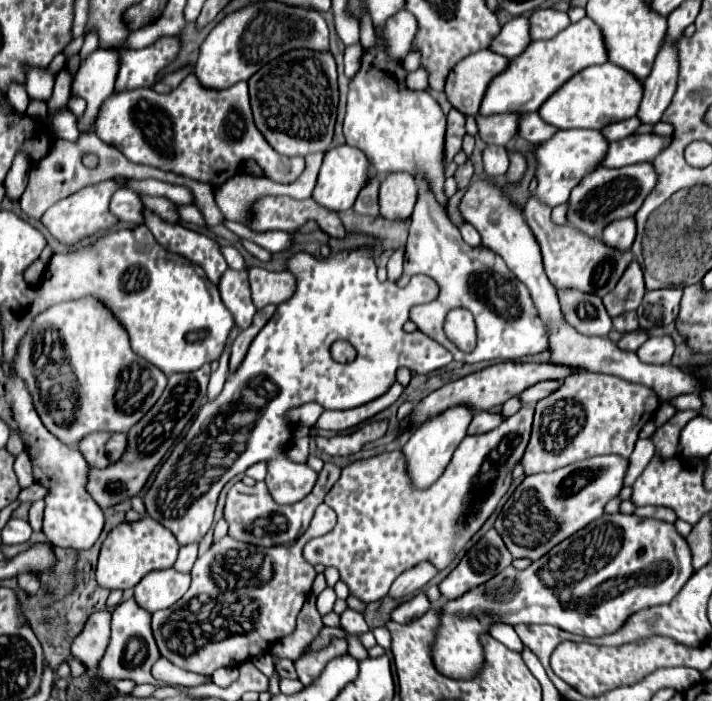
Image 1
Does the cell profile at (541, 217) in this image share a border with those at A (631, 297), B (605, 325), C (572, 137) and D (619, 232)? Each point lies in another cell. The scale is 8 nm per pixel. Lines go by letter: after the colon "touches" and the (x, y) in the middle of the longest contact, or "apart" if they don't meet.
A: touches (620, 276)
B: touches (581, 292)
C: touches (540, 202)
D: touches (612, 248)

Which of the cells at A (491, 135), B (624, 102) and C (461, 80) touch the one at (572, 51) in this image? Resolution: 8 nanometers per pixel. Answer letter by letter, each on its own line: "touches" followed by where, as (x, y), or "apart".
A: touches (499, 113)
B: touches (563, 84)
C: touches (491, 82)

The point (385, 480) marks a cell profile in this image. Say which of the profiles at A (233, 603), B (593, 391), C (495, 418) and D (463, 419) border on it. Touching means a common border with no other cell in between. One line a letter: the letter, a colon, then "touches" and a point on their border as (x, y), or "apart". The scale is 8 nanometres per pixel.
A: touches (320, 536)
B: touches (530, 434)
C: touches (488, 431)
D: touches (437, 478)

